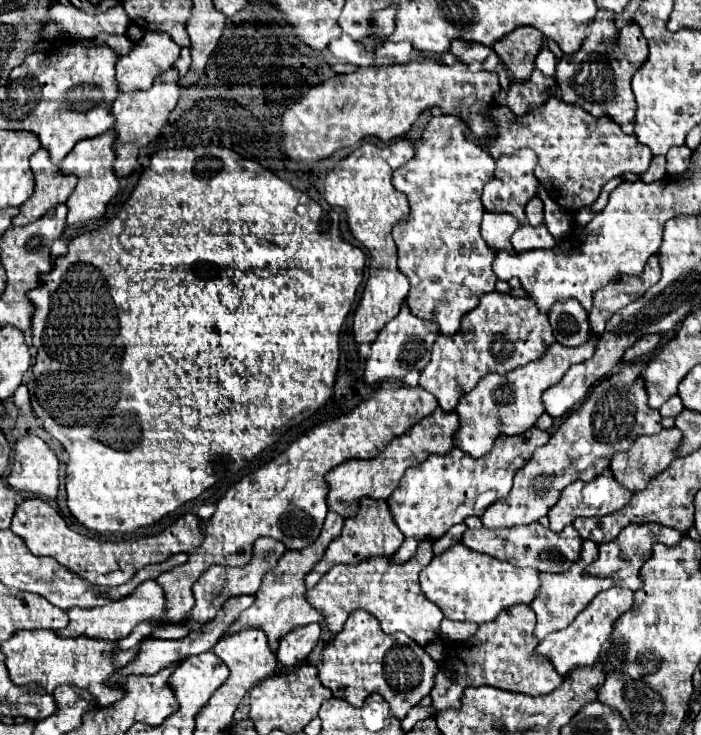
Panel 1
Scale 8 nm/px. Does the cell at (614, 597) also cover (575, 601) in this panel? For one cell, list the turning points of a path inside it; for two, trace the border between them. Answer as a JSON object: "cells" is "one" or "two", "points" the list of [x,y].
{"cells":"two","points":[[540,643],[545,640],[552,629],[557,631],[567,628],[579,615],[579,612],[582,612],[599,592],[614,587]]}

